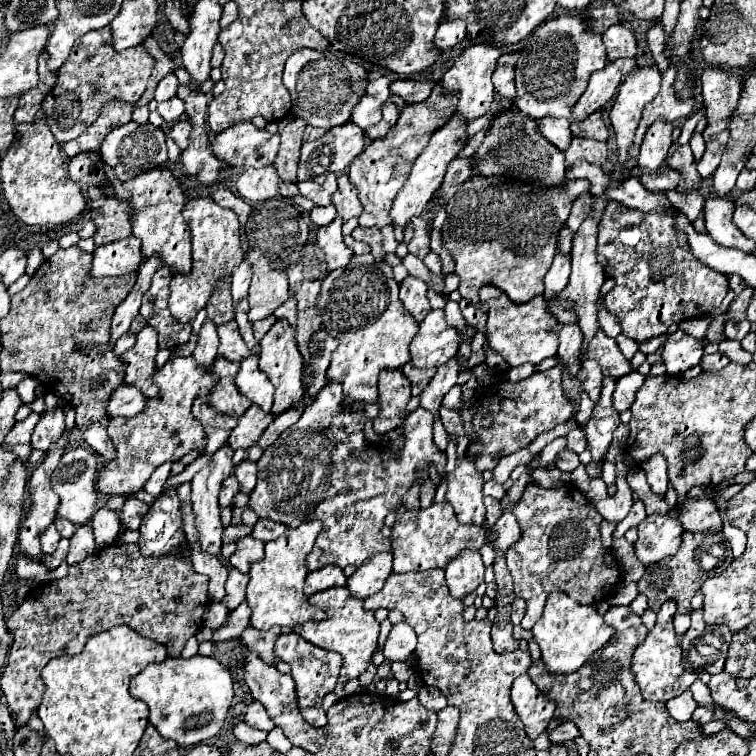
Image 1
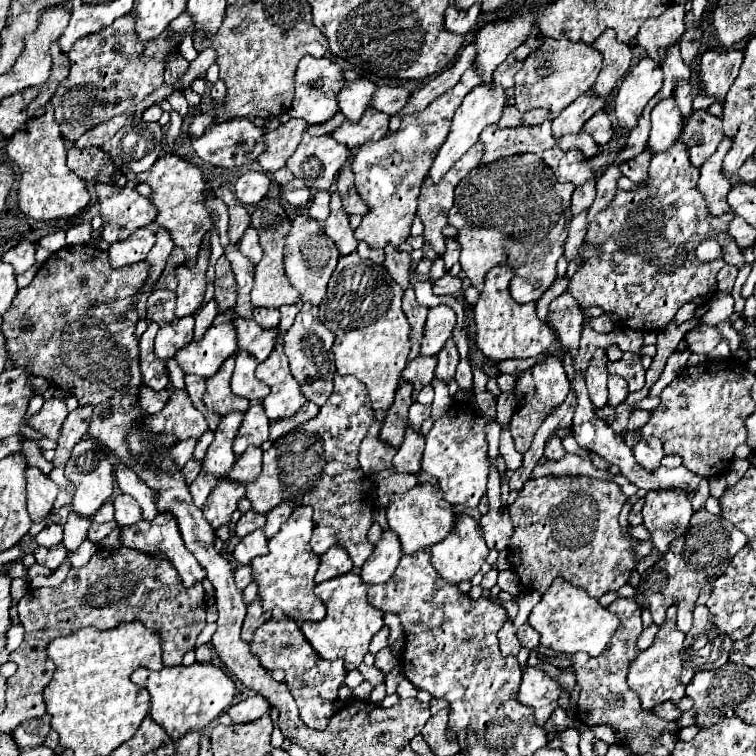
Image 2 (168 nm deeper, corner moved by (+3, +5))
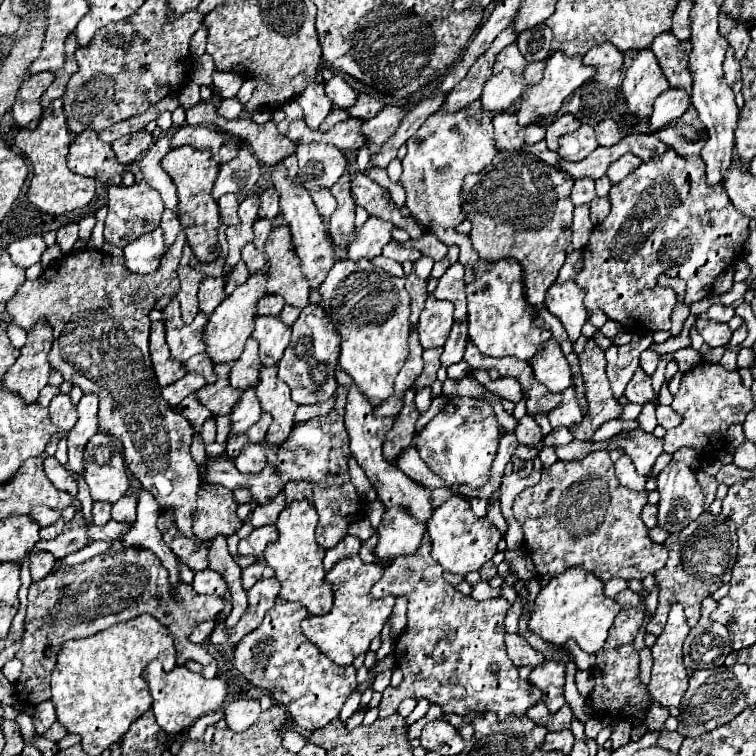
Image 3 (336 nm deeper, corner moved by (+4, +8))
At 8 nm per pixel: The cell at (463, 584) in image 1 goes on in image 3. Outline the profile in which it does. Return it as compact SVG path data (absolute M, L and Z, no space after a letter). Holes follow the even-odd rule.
M452 496L440 508L436 508L426 524L426 530L432 540L432 552L430 552L432 558L444 570L460 576L480 570L482 564L486 564L496 554L496 546L502 538L498 530L488 526L486 518L478 518L472 514L470 504L460 496Z

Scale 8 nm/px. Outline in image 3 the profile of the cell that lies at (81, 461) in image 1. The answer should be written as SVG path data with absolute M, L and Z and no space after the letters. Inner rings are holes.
M94 434L84 448L84 480L94 502L116 502L128 490L122 446L110 434Z

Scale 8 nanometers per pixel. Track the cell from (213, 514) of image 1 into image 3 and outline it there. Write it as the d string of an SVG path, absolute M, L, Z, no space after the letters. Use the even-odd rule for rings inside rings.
M244 390L242 394L242 400L234 406L234 410L230 412L230 438L238 436L238 434L244 434L244 430L248 430L258 418L260 418L262 410L260 410L260 404L258 404L258 398L254 394L254 390Z

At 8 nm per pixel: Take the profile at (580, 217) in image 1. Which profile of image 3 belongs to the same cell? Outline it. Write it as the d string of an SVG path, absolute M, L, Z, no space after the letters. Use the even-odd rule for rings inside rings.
M580 178L580 180L576 180L570 198L572 198L572 204L574 204L574 206L580 206L580 204L588 204L588 202L592 202L592 198L596 198L594 180L592 180L592 178Z

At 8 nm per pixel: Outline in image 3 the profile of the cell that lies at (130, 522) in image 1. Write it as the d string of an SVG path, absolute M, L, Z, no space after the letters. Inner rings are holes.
M126 494L116 504L112 504L112 520L134 522L136 520L136 498Z

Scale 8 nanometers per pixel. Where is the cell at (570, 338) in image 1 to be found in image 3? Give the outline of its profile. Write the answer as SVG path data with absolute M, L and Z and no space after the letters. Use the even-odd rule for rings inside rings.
M564 282L550 286L544 302L546 308L560 318L572 342L580 336L580 330L588 320L586 316L588 310L584 308L582 300L584 300L584 290L580 290L574 282Z

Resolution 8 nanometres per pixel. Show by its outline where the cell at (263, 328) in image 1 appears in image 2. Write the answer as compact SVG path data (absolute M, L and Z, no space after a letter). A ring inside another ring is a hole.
M255 309L253 319L257 323L261 323L261 327L265 327L265 329L277 327L279 325L279 309Z

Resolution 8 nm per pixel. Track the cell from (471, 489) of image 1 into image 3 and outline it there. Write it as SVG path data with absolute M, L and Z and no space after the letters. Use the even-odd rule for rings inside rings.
M450 398L440 414L436 414L420 432L416 450L428 468L446 484L480 488L490 478L490 466L498 448L500 426L496 414L486 400L480 398Z

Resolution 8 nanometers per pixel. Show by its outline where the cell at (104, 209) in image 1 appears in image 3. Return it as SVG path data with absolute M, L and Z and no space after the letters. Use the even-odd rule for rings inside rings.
M136 170L136 184L132 186L110 186L108 188L108 216L104 222L104 238L118 246L124 248L130 240L140 238L142 234L152 232L154 228L158 228L160 218L164 212L164 204L160 194L156 194L156 190L148 188L146 182L142 180L142 174Z

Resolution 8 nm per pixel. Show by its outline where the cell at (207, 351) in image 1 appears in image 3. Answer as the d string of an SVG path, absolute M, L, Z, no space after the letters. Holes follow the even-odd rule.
M204 278L200 292L198 292L198 300L200 300L200 310L210 316L214 312L214 308L224 300L224 278Z

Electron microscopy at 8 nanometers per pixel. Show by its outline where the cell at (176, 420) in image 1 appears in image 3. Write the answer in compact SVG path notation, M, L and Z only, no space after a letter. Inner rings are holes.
M258 272L252 274L248 278L248 282L244 282L244 286L238 286L238 290L234 290L230 296L226 296L220 306L212 312L208 324L204 326L202 332L202 342L206 344L206 356L214 362L214 364L222 364L222 362L230 362L230 360L238 360L244 344L248 340L248 336L252 334L252 322L256 316L256 302L264 296L264 284L266 284L266 274Z

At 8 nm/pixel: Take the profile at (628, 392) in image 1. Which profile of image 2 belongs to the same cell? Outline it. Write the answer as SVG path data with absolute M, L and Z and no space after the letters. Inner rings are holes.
M611 375L609 377L609 405L617 407L619 403L625 401L625 397L629 395L627 391L627 381L619 375Z

